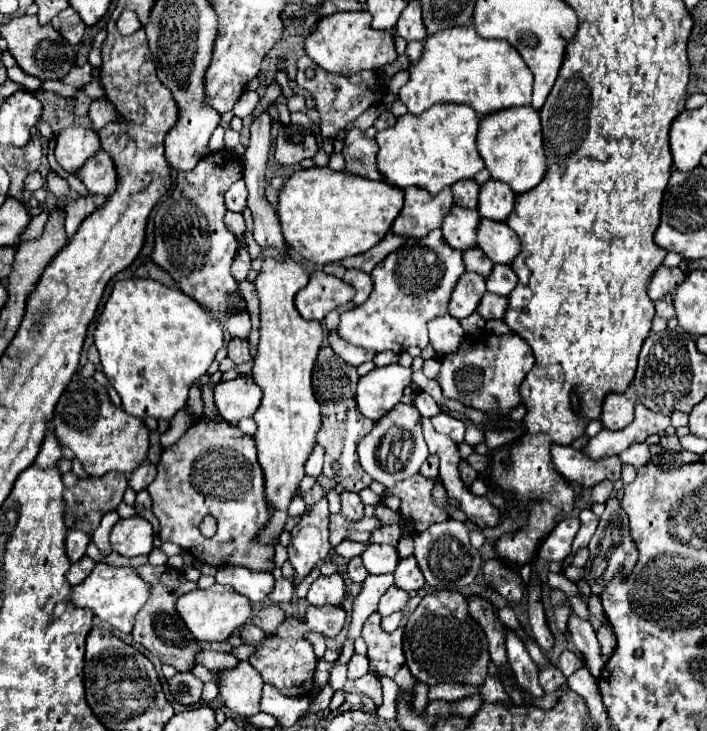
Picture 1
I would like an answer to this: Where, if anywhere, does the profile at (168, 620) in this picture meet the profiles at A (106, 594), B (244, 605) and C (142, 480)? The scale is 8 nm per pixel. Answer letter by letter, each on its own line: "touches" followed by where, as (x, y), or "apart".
A: touches (147, 597)
B: touches (182, 618)
C: apart

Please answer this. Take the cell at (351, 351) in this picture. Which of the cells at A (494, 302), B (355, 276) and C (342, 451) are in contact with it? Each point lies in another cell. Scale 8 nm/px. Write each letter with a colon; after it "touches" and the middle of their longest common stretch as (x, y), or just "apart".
A: apart
B: apart
C: touches (339, 355)

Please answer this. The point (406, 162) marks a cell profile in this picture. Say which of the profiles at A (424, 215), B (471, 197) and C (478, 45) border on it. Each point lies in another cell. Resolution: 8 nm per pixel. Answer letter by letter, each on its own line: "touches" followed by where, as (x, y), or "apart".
A: touches (427, 189)
B: touches (461, 179)
C: touches (446, 102)

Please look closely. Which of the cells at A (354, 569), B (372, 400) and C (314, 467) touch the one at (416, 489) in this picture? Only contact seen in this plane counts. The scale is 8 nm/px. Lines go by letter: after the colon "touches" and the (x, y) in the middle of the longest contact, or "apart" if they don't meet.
A: apart
B: apart
C: apart

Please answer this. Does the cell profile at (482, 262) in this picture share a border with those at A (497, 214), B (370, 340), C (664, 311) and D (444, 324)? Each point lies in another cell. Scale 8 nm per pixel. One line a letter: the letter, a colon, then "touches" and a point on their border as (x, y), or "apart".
A: apart
B: touches (463, 261)
C: apart
D: apart

